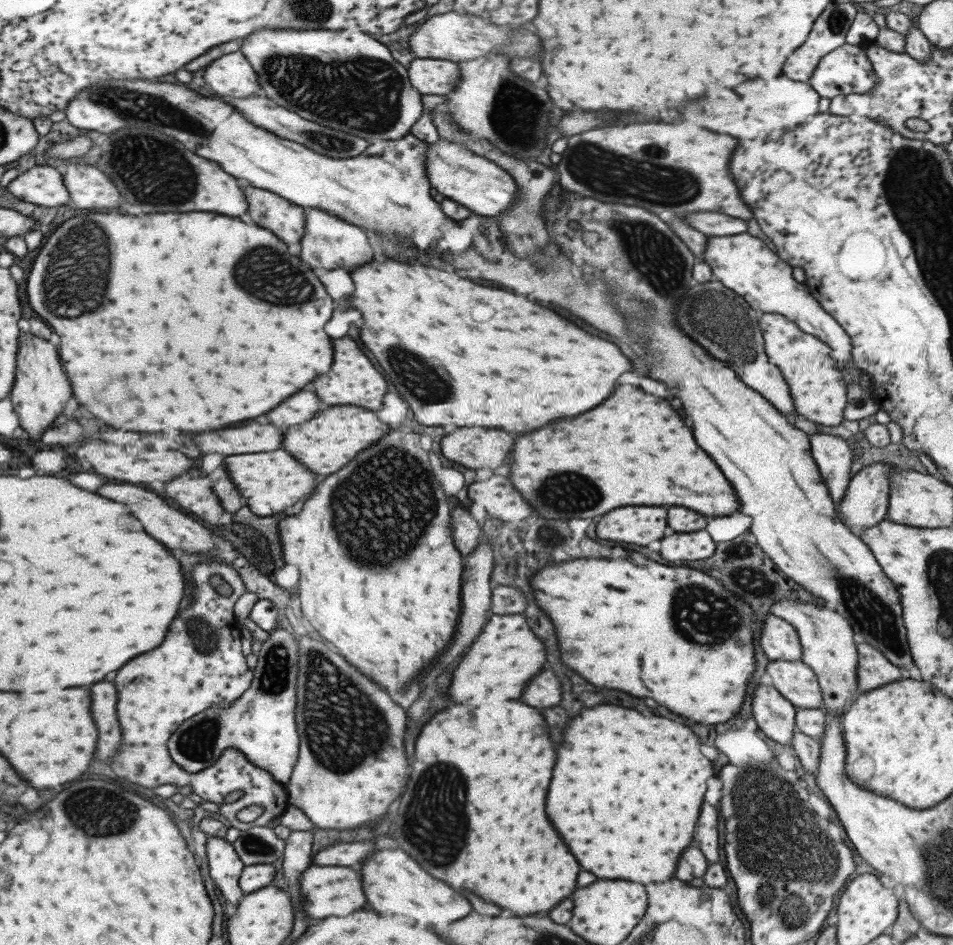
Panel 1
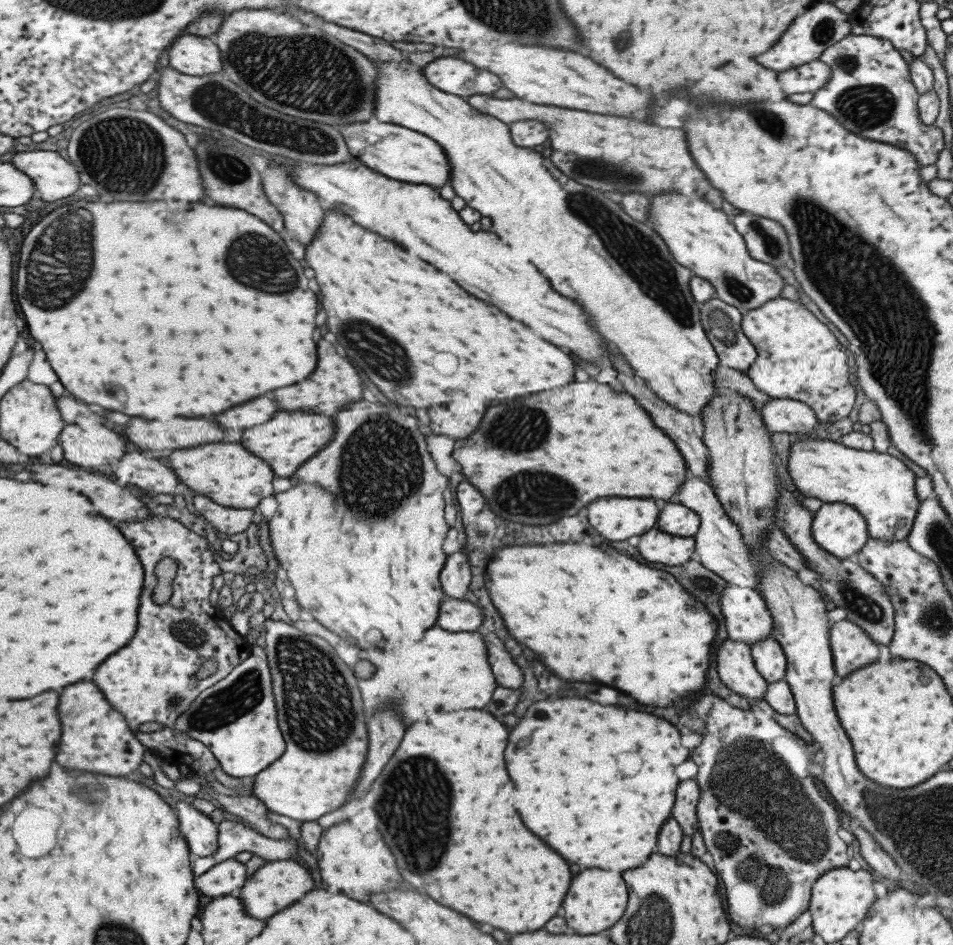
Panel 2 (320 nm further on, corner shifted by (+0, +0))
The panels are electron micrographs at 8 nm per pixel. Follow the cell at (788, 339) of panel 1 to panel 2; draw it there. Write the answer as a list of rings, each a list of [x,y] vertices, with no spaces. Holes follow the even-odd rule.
[[[781,297],[767,300],[767,303],[761,304],[761,307],[742,314],[741,330],[756,350],[755,360],[750,364],[751,368],[745,375],[750,378],[757,390],[773,398],[803,402],[814,412],[818,422],[831,423],[846,418],[855,404],[855,391],[849,382],[849,366],[843,347],[829,332],[829,328],[823,326],[807,308]]]

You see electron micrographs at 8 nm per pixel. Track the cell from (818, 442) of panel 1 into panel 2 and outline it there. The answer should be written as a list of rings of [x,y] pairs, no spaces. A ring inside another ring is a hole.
[[[771,397],[759,410],[760,418],[765,428],[770,432],[792,433],[797,437],[800,434],[809,434],[813,428],[817,428],[818,420],[814,412],[803,402],[793,399],[782,399]]]

